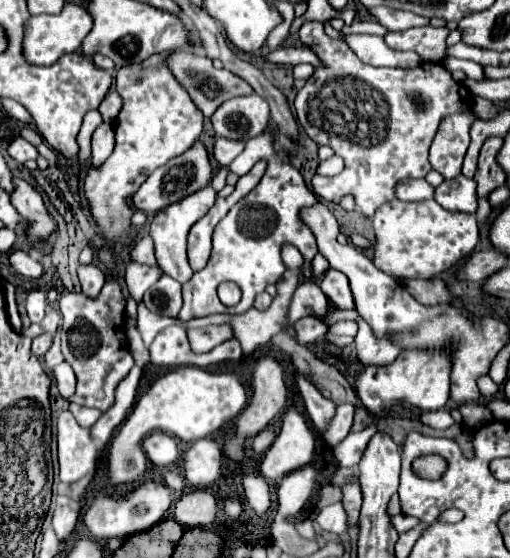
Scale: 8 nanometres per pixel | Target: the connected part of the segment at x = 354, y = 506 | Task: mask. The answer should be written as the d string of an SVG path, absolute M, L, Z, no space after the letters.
M352 482L348 486L344 486L344 498L342 498L342 506L346 510L348 516L348 526L356 526L358 522L358 514L360 514L360 504L362 504L362 494L360 494L360 484Z

